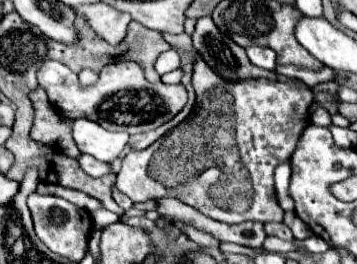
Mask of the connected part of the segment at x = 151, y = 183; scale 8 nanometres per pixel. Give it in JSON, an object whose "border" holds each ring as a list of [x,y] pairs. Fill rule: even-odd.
{"border":[[[201,57],[193,65],[193,87],[197,93],[195,111],[147,149],[125,155],[117,189],[135,203],[175,197],[203,215],[225,223],[243,223],[247,219],[261,223],[283,221],[283,209],[275,197],[273,173],[277,165],[291,159],[301,133],[309,125],[311,91],[301,85],[267,79],[225,81]],[[219,179],[221,203],[211,193]]]}

